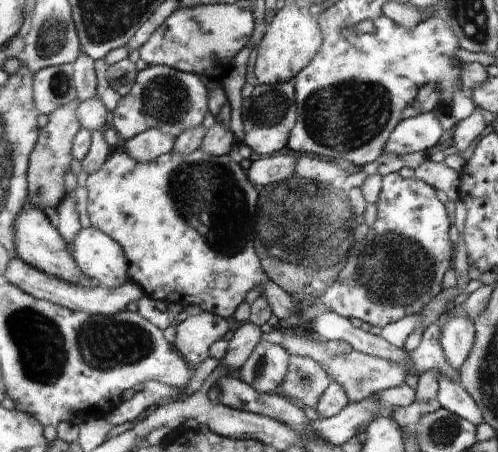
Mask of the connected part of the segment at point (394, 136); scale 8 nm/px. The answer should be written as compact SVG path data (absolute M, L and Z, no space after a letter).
M434 113L406 117L392 130L382 153L400 156L401 154L410 154L410 152L424 152L441 142L442 133L442 127Z

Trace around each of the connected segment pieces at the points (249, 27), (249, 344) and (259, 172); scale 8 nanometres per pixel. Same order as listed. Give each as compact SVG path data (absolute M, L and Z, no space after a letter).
M236 4L178 9L139 48L140 58L148 65L166 65L220 82L231 69L233 58L251 40L253 30L253 12L242 10Z
M249 320L234 325L234 335L228 343L226 356L220 361L220 365L229 371L228 374L234 370L240 370L261 341L262 334L260 327L252 324Z
M272 154L266 158L251 161L251 166L246 170L248 180L256 188L275 185L292 177L297 159L290 154Z

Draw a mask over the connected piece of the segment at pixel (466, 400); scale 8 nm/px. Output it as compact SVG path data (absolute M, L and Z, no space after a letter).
M433 370L432 372L435 374L439 384L435 399L440 402L441 407L456 414L456 416L469 420L476 426L482 424L482 411L479 406L476 406L476 402L468 394L468 391L460 383L440 371Z

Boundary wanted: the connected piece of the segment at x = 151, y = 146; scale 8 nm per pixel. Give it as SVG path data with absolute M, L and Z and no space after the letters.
M148 129L124 143L124 152L137 163L156 160L173 150L175 138L156 129Z

